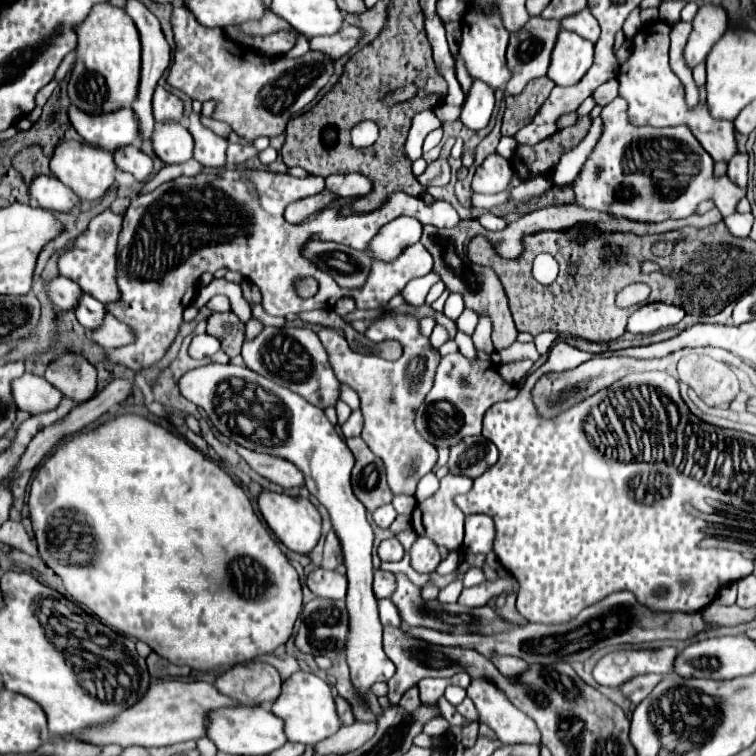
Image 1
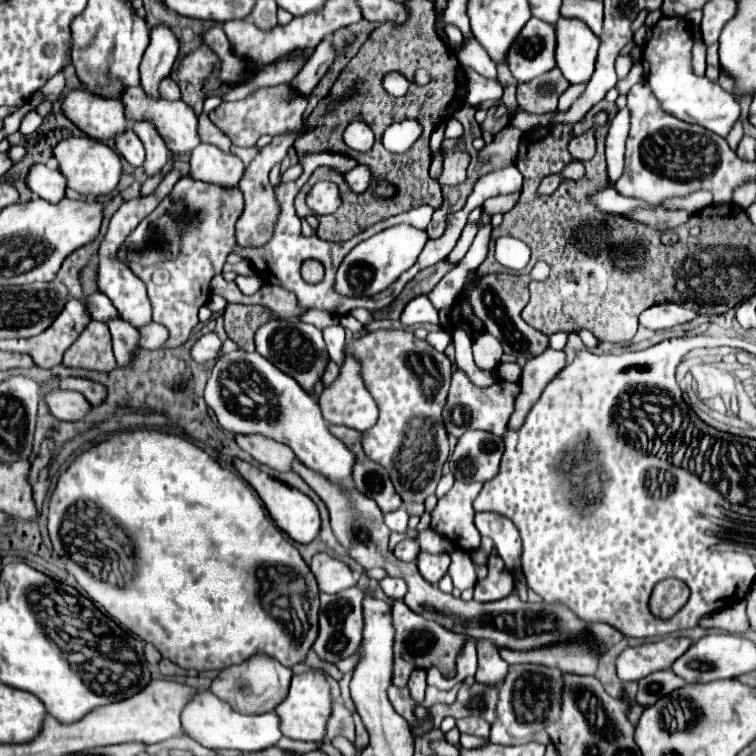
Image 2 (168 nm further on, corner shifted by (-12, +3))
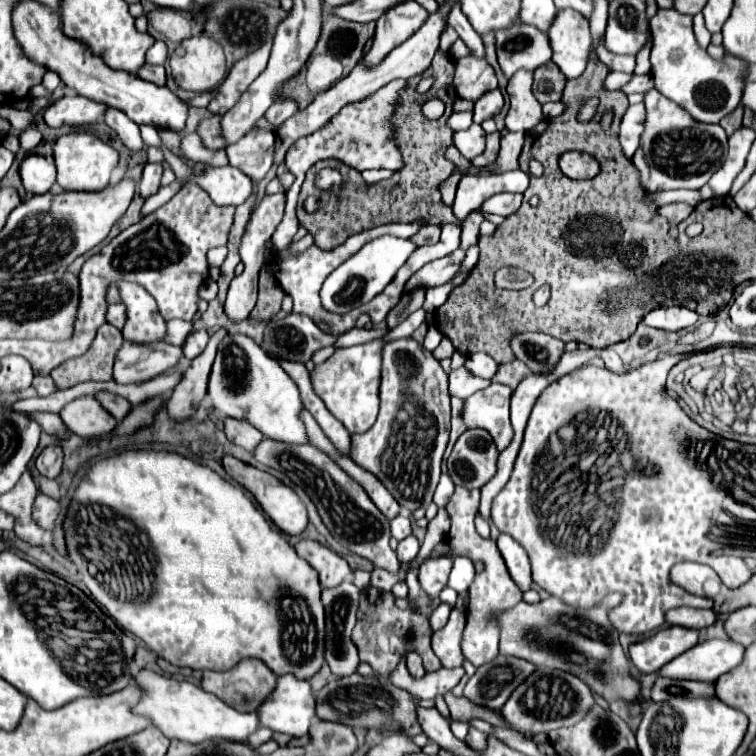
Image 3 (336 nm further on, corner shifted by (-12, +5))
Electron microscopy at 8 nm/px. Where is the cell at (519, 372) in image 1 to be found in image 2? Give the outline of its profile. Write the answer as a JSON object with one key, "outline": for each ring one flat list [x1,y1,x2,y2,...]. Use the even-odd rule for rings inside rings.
{"outline":[[502,362,498,368,496,368,496,374,508,382,518,382,520,376,522,376,522,366,514,364,514,362]]}

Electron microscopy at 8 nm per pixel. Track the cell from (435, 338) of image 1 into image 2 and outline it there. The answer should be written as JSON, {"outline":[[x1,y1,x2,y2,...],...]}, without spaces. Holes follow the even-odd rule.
{"outline":[[438,330,438,332,430,332,426,340,428,340,428,344,432,344,438,352,444,352,444,348,446,348,448,342,450,342,450,334,444,332,444,330]]}

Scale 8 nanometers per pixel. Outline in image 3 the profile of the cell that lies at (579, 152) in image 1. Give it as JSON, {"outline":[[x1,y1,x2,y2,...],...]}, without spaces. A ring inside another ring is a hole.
{"outline":[[634,104,626,110,622,124,620,124,620,144,624,154,628,154,628,158,634,156,634,152,638,150,640,144,640,136,644,132,644,118,646,118,646,108,644,104]]}

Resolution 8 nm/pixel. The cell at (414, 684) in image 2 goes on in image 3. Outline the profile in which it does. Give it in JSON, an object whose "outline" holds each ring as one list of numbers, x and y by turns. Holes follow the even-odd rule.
{"outline":[[410,652,410,654,408,654,408,670,410,670,410,674,412,674,414,678,422,678,422,676,426,674,426,670,424,670,424,666,422,666,422,658,420,658,418,652]]}

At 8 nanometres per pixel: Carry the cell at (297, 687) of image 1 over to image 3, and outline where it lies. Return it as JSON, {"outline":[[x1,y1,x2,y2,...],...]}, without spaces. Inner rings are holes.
{"outline":[[286,674,276,680,276,688,256,712,260,726,290,736,306,736,310,720,314,718,314,704,310,684]]}

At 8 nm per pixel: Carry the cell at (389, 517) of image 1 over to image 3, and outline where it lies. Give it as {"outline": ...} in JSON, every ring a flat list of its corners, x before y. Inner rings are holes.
{"outline":[[398,514,394,520,390,520,390,528,392,528,392,536,394,536,396,540,404,540,406,536,412,534,410,518,404,516,404,514]]}

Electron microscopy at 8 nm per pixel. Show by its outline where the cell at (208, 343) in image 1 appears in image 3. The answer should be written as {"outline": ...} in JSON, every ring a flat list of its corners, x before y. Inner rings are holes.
{"outline":[[196,330,182,344,182,352,184,352,186,358,192,360,192,358,196,358,206,348,206,344,208,344,208,332,206,330]]}

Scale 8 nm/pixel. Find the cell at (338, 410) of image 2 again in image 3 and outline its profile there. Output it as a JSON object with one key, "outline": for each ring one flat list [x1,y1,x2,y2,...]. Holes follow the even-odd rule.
{"outline":[[420,308,416,314,410,314,402,324,388,330,382,338,376,338,368,344,358,344,350,348,338,348,326,362,316,364,310,372,312,388,322,398,326,408,332,412,334,418,338,418,350,434,364,434,370,430,378,416,378,388,380,388,380,370,382,370,382,348,400,338,408,338,422,322,424,322,424,310]]}

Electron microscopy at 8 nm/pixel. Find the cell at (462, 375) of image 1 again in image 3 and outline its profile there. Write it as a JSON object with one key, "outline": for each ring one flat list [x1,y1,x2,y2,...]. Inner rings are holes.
{"outline":[[490,384,488,388,474,392,464,400,464,422,468,428,484,428,502,452,512,442,510,426,510,396,512,390,504,384]]}

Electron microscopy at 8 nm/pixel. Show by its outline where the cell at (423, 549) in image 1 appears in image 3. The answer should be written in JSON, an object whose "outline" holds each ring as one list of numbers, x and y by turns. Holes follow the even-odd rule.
{"outline":[[428,558,420,564,418,580,422,584,422,590,428,594,428,598,436,598,442,588,448,584,448,574,452,570,452,558]]}

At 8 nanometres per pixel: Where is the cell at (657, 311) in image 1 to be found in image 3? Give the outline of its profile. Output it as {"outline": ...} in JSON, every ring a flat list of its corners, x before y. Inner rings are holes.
{"outline":[[670,306,670,308,658,308,652,310,650,314,646,314,644,322,652,328,662,328,662,330,670,330,670,332,678,332,682,328,690,328,694,326,698,320,698,314,688,310,688,308,680,308,680,306]]}

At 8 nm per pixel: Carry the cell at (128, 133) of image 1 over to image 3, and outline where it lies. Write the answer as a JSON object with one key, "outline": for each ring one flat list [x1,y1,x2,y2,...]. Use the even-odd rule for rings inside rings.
{"outline":[[64,96,44,110,44,122,52,128,82,126,96,122,104,114,104,110,104,104,88,100,84,96]]}

